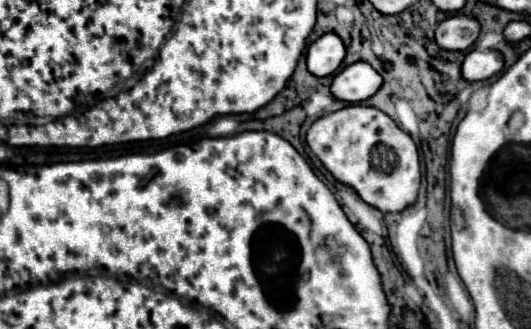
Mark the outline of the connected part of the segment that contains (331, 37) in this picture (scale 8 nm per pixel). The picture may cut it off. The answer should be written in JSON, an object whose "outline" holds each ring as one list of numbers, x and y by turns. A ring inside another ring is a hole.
{"outline":[[326,33,308,47,308,53,306,53,308,71,316,77,332,75,340,67,344,55,346,55,346,49,342,39,336,33]]}

